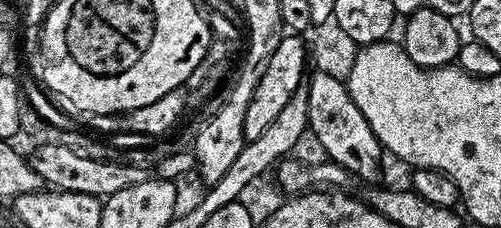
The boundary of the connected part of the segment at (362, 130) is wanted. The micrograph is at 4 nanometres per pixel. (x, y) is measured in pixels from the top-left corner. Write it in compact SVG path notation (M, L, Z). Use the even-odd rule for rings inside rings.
M316 70L313 78L306 82L308 99L308 128L311 137L316 137L316 142L325 150L327 161L338 164L347 170L349 175L360 178L372 178L380 170L380 154L382 147L380 141L374 136L366 116L354 104L350 96L345 79L335 79L326 73Z

